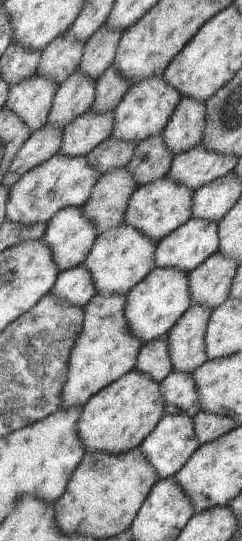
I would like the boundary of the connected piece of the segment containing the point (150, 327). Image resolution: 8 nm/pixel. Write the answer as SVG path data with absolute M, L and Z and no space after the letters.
M156 266L150 275L126 293L125 316L128 317L129 328L143 343L165 338L167 333L182 319L184 312L191 307L192 293L189 289L188 277L189 274L184 270Z

